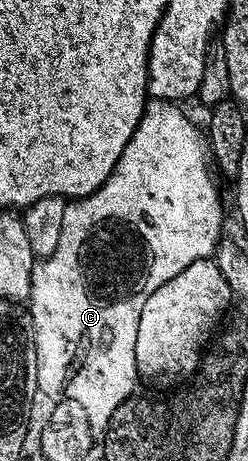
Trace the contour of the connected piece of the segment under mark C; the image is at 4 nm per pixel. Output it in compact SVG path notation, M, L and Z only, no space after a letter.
M148 97L141 120L137 124L137 134L129 136L129 144L125 144L125 152L121 152L121 160L113 168L113 172L87 198L76 198L68 201L65 208L65 220L61 224L61 241L53 251L53 256L40 258L33 268L31 277L31 296L29 307L29 326L33 331L35 340L35 351L37 352L37 390L40 395L48 394L51 400L77 400L81 408L85 408L85 416L89 416L89 424L92 431L106 431L113 412L125 401L136 393L135 382L140 381L139 373L135 367L135 345L137 344L137 324L141 320L141 308L145 308L145 300L161 288L177 272L189 268L202 258L211 258L215 253L215 246L218 244L223 230L223 202L219 199L219 192L211 180L212 167L209 165L209 152L205 147L205 138L197 127L191 123L189 115L183 111L182 105L174 102L166 102L160 98Z

